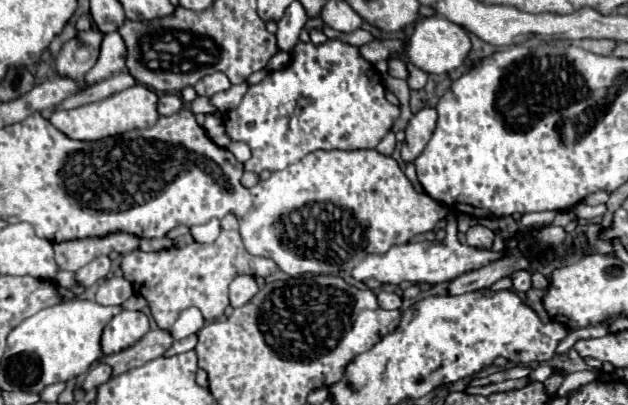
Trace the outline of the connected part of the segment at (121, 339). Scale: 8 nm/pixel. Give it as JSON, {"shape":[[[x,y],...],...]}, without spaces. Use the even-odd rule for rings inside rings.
{"shape":[[[122,310],[116,314],[104,328],[102,334],[102,352],[106,356],[116,354],[124,348],[136,344],[150,330],[150,320],[144,312]]]}

